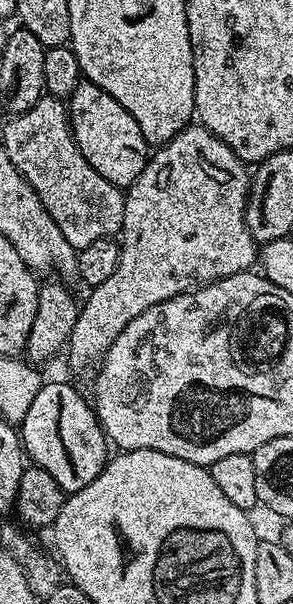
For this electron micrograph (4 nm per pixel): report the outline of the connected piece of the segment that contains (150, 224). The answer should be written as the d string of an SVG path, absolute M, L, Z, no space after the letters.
M200 122L190 123L189 127L184 128L179 134L175 134L175 138L171 138L167 143L160 145L150 155L143 174L139 174L139 178L135 178L133 185L125 192L123 226L119 233L119 243L121 245L119 266L115 266L115 274L111 274L111 278L107 278L107 282L103 282L100 286L92 289L88 293L89 297L86 298L85 304L83 300L77 313L75 330L71 330L71 334L69 335L67 345L69 368L79 379L86 380L86 382L92 382L97 379L97 372L105 360L105 355L111 346L111 342L115 342L119 338L119 334L123 334L127 322L139 318L139 314L143 314L151 306L155 306L159 302L167 302L179 294L193 291L195 288L201 288L204 284L213 284L216 280L222 280L231 274L250 271L258 263L259 245L254 240L251 230L247 230L247 222L245 221L245 203L249 197L250 183L250 169L235 154L235 150L231 150L231 146L227 146L227 142L223 142L215 134L211 134L211 130L207 130Z

